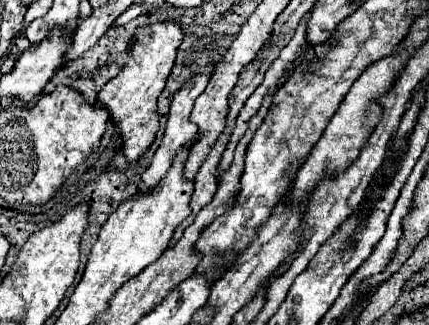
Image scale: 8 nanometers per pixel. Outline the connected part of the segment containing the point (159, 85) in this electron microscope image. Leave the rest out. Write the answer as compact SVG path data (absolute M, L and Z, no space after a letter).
M161 21L161 23L137 27L121 71L113 79L109 79L97 95L97 103L109 109L111 121L115 123L123 141L123 153L131 163L137 161L149 149L149 145L153 143L159 131L157 97L161 95L165 81L171 73L181 41L183 41L183 31L179 21L175 23Z

